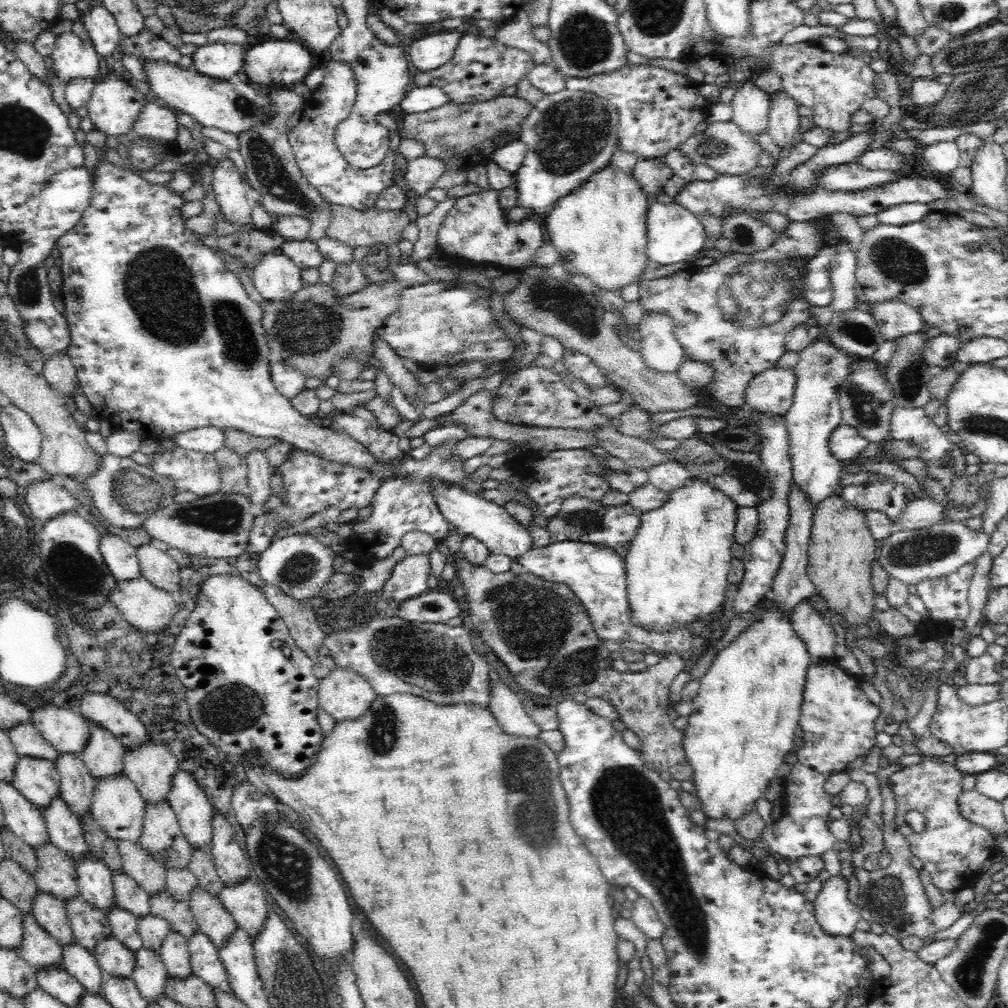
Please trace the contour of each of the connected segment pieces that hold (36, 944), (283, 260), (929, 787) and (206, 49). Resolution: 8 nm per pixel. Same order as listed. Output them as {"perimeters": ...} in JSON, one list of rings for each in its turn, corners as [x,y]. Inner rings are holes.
{"perimeters":[[[[23,914],[25,926],[25,939],[23,946],[18,951],[26,963],[42,972],[50,965],[60,965],[64,968],[62,947],[58,942],[40,927],[35,914]]],[[[280,250],[256,264],[252,280],[260,296],[269,302],[290,302],[303,288],[301,269]]],[[[924,758],[917,765],[904,767],[893,773],[887,781],[894,793],[895,823],[899,825],[899,831],[906,837],[911,852],[922,860],[934,885],[945,891],[970,887],[977,879],[982,862],[999,853],[999,848],[987,829],[966,820],[960,814],[957,797],[965,790],[963,777],[964,774],[950,759]],[[910,810],[922,812],[926,817],[926,825],[921,832],[915,832],[904,819]]],[[[215,42],[199,46],[193,53],[195,71],[215,80],[228,81],[233,74],[240,74],[248,45]]]]}

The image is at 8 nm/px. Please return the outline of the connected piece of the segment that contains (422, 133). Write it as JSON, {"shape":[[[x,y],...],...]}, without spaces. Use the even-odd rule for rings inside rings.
{"shape":[[[498,96],[494,100],[477,104],[457,104],[450,102],[423,113],[407,114],[398,128],[402,128],[402,138],[416,138],[426,144],[426,157],[438,158],[446,170],[470,170],[473,166],[490,163],[496,150],[492,147],[494,136],[510,132],[512,140],[519,140],[523,120],[532,110],[526,100],[517,96]]]}

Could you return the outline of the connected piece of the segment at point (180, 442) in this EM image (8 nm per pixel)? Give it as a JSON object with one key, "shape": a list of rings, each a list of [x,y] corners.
{"shape":[[[204,427],[176,435],[170,440],[185,450],[214,454],[226,444],[226,435],[222,429]]]}

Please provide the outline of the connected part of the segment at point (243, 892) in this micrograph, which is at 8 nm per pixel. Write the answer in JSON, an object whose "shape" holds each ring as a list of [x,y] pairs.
{"shape":[[[248,878],[237,885],[224,885],[217,897],[245,935],[256,940],[263,934],[270,908],[258,883]]]}

